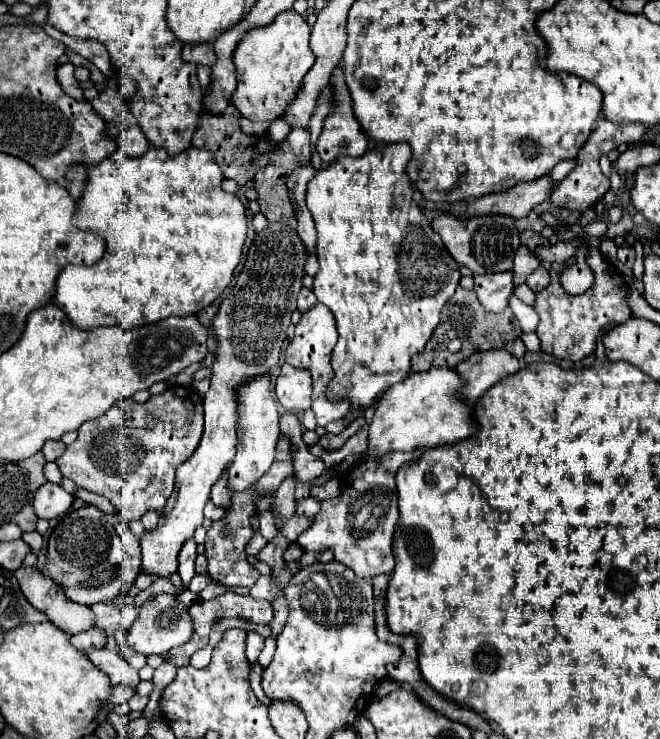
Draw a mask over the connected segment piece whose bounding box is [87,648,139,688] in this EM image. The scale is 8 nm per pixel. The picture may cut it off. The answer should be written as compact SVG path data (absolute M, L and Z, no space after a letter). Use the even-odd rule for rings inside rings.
M99 648L99 650L87 650L87 658L101 668L109 678L111 684L125 684L135 688L139 684L139 674L135 668L131 668L127 664L127 660L117 652L117 650L109 650L109 648Z

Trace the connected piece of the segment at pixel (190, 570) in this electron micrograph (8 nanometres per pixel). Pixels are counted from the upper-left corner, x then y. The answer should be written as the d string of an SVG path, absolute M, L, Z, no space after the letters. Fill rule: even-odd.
M189 538L185 544L183 544L183 550L179 552L179 570L177 574L181 576L183 584L189 586L191 578L195 576L195 558L197 558L197 552L195 552L197 544L193 538Z

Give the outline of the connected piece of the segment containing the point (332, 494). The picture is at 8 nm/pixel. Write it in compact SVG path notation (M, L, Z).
M333 477L326 484L319 487L315 487L310 490L310 495L317 499L324 501L331 498L336 498L339 494L339 479Z

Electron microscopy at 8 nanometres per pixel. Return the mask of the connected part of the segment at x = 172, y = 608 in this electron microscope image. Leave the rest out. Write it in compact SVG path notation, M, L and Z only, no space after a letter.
M159 594L159 596L151 596L141 608L139 608L139 616L133 622L131 628L127 630L119 630L115 632L115 640L121 646L133 648L141 654L161 654L165 656L171 648L185 644L193 634L193 626L191 620L187 616L187 608L179 606L177 596L175 594Z

